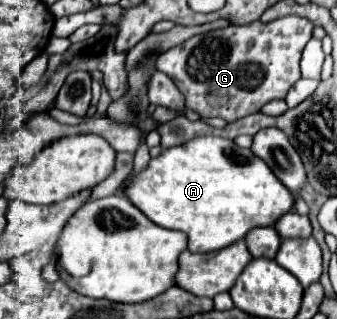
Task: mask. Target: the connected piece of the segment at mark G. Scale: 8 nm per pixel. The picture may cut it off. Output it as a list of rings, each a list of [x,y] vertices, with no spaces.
[[[285,16],[273,22],[251,22],[245,26],[227,26],[221,30],[213,30],[209,34],[199,34],[183,44],[163,52],[157,60],[157,70],[165,72],[177,88],[185,94],[187,106],[201,114],[201,118],[223,118],[227,122],[235,122],[243,116],[259,112],[259,108],[275,98],[285,98],[289,88],[301,78],[299,60],[305,44],[313,36],[313,22],[301,16]]]

